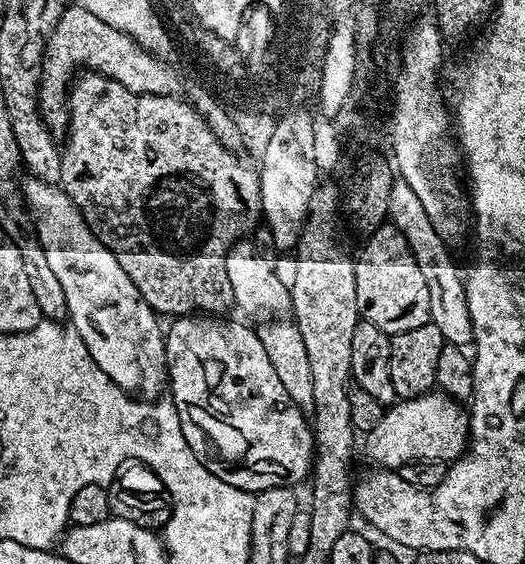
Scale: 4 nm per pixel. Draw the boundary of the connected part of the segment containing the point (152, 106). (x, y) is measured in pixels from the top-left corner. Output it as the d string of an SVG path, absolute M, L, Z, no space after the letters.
M85 71L83 75L79 77L71 85L70 95L68 98L68 131L66 133L66 141L68 140L68 145L63 145L61 158L61 180L59 182L59 187L63 188L64 193L68 195L69 198L74 202L74 206L78 206L78 210L84 216L84 221L90 226L90 230L96 235L107 248L110 249L112 253L118 258L118 262L122 266L122 270L126 270L126 274L130 274L130 278L134 282L134 286L138 286L138 290L142 294L142 298L146 298L146 302L157 314L164 318L179 318L181 316L191 316L193 314L224 314L224 311L228 307L233 307L233 298L230 286L229 275L226 272L226 260L228 251L232 248L233 244L241 238L247 237L249 235L248 231L257 223L258 225L262 220L262 211L260 207L260 174L255 167L252 168L248 164L243 164L238 157L235 156L233 149L229 145L221 144L220 139L212 133L212 127L208 124L208 121L196 111L195 107L191 103L183 104L180 98L176 96L151 96L145 92L131 92L126 86L122 86L118 82L114 82L108 76L102 76L98 72Z

